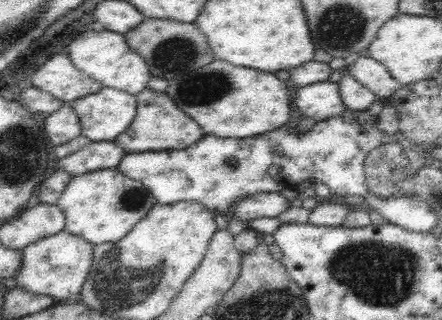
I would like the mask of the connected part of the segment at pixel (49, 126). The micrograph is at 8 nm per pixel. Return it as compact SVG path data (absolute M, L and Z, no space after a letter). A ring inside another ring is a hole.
M62 106L60 110L52 112L44 120L44 130L53 146L64 144L64 142L80 136L80 119L71 106Z

